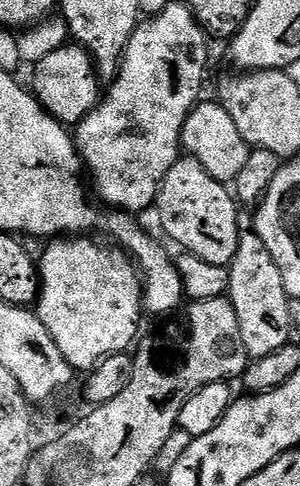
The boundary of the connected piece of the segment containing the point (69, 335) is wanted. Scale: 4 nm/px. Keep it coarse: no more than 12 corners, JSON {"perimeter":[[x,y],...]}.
{"perimeter":[[60,237],[34,310],[73,372],[125,354],[144,289],[127,251]]}

